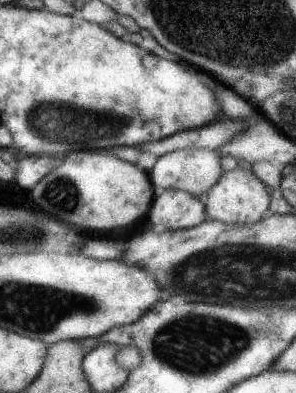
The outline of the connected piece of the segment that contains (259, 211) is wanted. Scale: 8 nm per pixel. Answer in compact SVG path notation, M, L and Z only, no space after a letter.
M236 167L218 178L218 182L202 197L206 214L213 221L224 224L254 224L267 215L270 195L266 192L266 185L262 184L250 169Z

